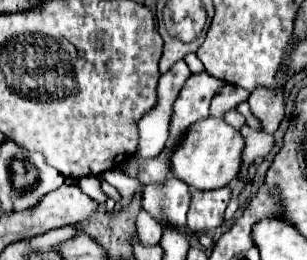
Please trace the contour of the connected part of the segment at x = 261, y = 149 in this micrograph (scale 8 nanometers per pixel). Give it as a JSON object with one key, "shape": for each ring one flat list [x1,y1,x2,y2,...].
{"shape":[[243,126,239,132,245,138,245,168,241,168,243,176,239,178,239,182,243,182,247,166,255,158,263,158,263,156,269,154,273,150,273,146,275,146,275,138,273,138,273,134,267,134,267,132,255,132,249,126]]}

